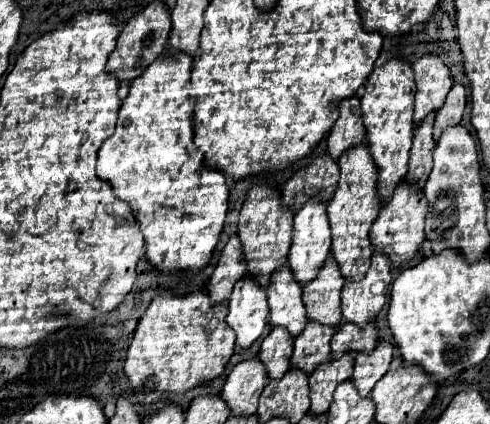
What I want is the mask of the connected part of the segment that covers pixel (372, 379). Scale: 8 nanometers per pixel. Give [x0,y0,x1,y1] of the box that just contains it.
[353,340,393,394]

